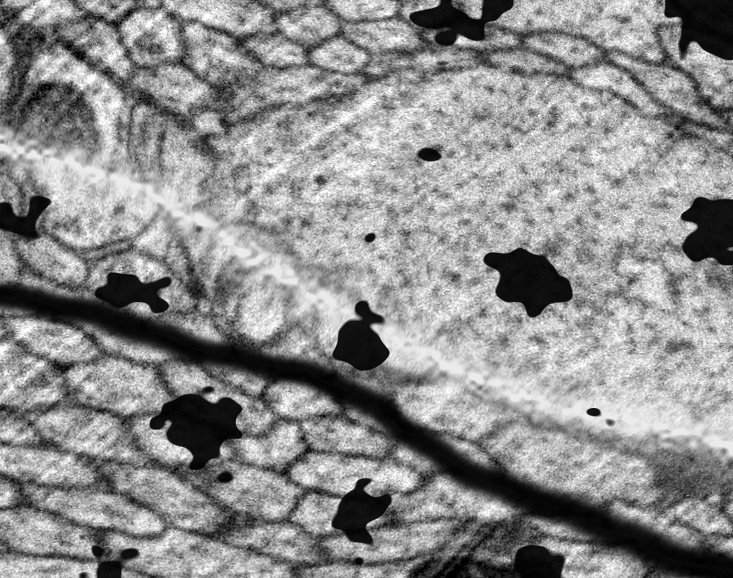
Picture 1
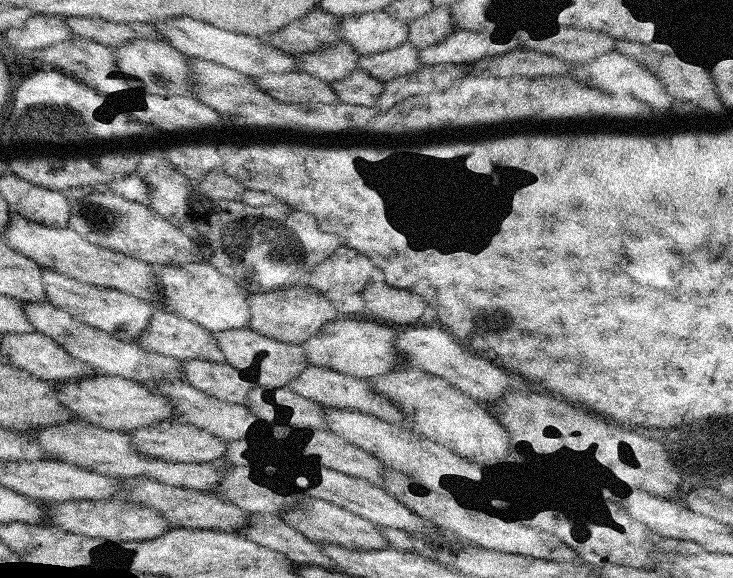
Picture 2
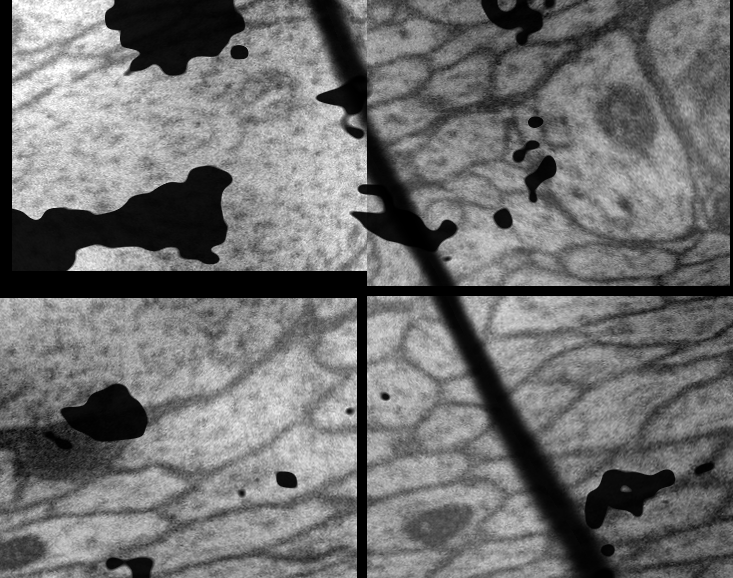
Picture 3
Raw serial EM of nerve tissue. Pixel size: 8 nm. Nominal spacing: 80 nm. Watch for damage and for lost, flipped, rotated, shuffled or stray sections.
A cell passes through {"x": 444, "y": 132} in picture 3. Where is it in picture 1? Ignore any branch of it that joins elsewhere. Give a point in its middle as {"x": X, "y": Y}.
{"x": 183, "y": 170}

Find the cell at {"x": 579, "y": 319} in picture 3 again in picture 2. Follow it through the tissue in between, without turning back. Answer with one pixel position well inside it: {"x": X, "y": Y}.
{"x": 198, "y": 293}

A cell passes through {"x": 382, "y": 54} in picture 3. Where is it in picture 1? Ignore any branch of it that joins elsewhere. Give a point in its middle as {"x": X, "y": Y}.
{"x": 228, "y": 11}

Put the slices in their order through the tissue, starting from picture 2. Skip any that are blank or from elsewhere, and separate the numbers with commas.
2, 1, 3

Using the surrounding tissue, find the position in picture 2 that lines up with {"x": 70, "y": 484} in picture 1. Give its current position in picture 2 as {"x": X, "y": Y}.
{"x": 57, "y": 492}

